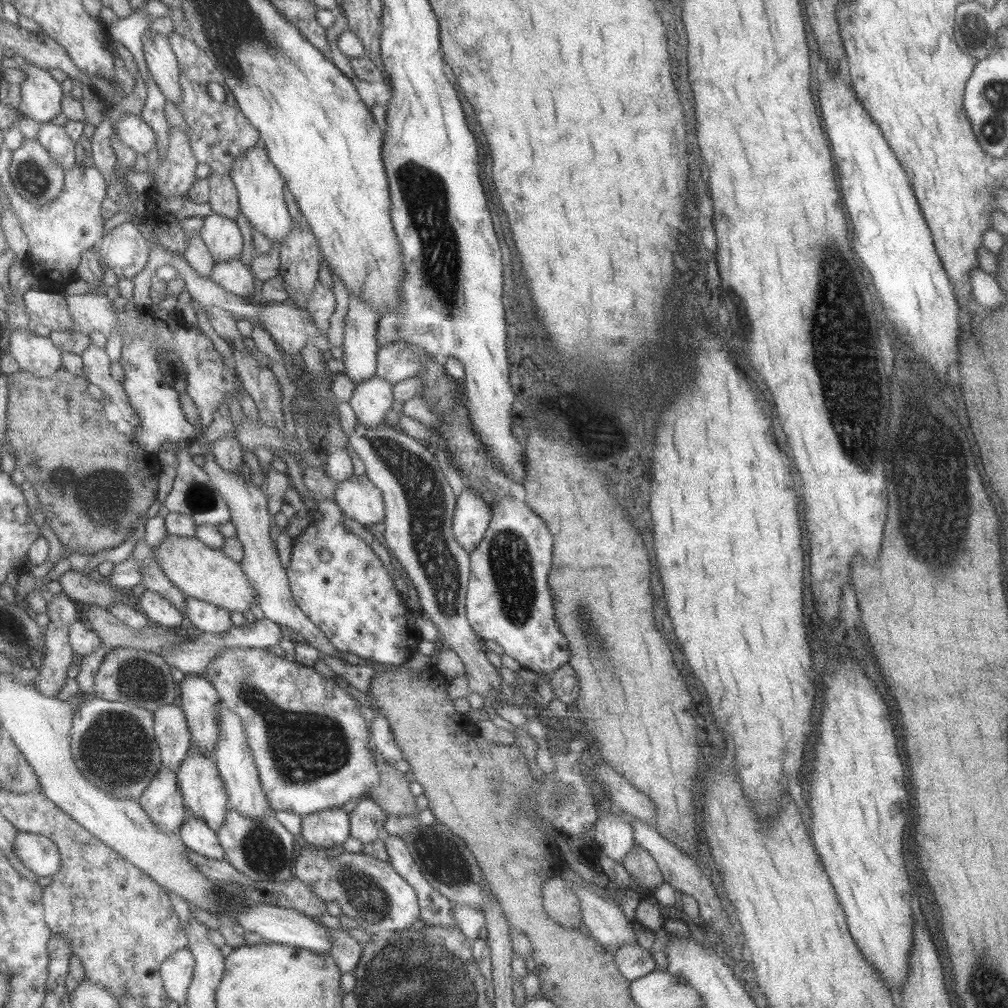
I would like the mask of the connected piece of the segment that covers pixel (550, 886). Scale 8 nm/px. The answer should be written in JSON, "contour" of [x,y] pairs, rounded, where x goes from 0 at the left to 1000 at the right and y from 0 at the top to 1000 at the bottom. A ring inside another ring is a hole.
{"contour":[[[558,869],[547,870],[539,880],[542,904],[559,920],[570,922],[577,915],[576,894],[566,874]]]}

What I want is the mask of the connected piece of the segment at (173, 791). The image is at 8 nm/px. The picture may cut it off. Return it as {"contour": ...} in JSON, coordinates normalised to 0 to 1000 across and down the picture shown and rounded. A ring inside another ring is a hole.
{"contour":[[[162,760],[158,764],[138,795],[162,825],[180,828],[187,800],[177,776],[177,766],[168,763]]]}

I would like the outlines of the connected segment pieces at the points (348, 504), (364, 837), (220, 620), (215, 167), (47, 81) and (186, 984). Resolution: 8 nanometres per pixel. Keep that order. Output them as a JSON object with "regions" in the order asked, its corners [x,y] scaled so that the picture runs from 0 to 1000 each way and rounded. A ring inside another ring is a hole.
{"regions":[[[[361,470],[350,471],[333,482],[333,494],[342,512],[363,524],[370,520],[382,519],[384,515],[383,497],[379,486]]],[[[365,790],[356,794],[354,802],[347,808],[349,829],[361,838],[370,837],[382,826],[383,813],[387,808],[373,795]]],[[[190,591],[185,593],[184,612],[201,627],[220,628],[231,621],[228,605]]],[[[171,33],[168,36],[168,41],[179,62],[179,80],[183,91],[183,100],[178,109],[190,131],[188,142],[194,158],[208,166],[207,174],[229,175],[234,158],[258,143],[259,132],[243,115],[232,92],[226,86],[219,68],[205,52],[199,49],[188,35],[183,37],[180,34]],[[207,81],[215,81],[223,87],[225,94],[220,102],[209,97],[207,87],[205,87]]],[[[18,59],[26,71],[21,85],[21,113],[48,122],[61,112],[63,87],[47,68],[34,64],[25,59]]],[[[187,939],[166,949],[161,956],[161,969],[170,993],[187,996],[187,984],[194,963],[194,948]]]]}

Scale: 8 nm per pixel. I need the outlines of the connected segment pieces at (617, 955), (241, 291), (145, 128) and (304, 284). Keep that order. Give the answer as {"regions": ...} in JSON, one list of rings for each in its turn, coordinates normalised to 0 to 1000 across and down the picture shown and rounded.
{"regions":[[[[631,938],[614,939],[606,945],[609,958],[612,958],[613,963],[624,973],[640,968],[651,960],[647,946],[638,939]]],[[[238,257],[215,261],[211,272],[212,280],[245,298],[255,297],[257,281],[252,271]]],[[[121,114],[115,129],[122,143],[144,156],[156,145],[156,135],[152,127],[141,118],[140,114]]],[[[299,213],[301,224],[291,224],[287,237],[279,243],[278,269],[284,290],[299,309],[306,309],[307,295],[316,281],[318,248],[309,223]]]]}

